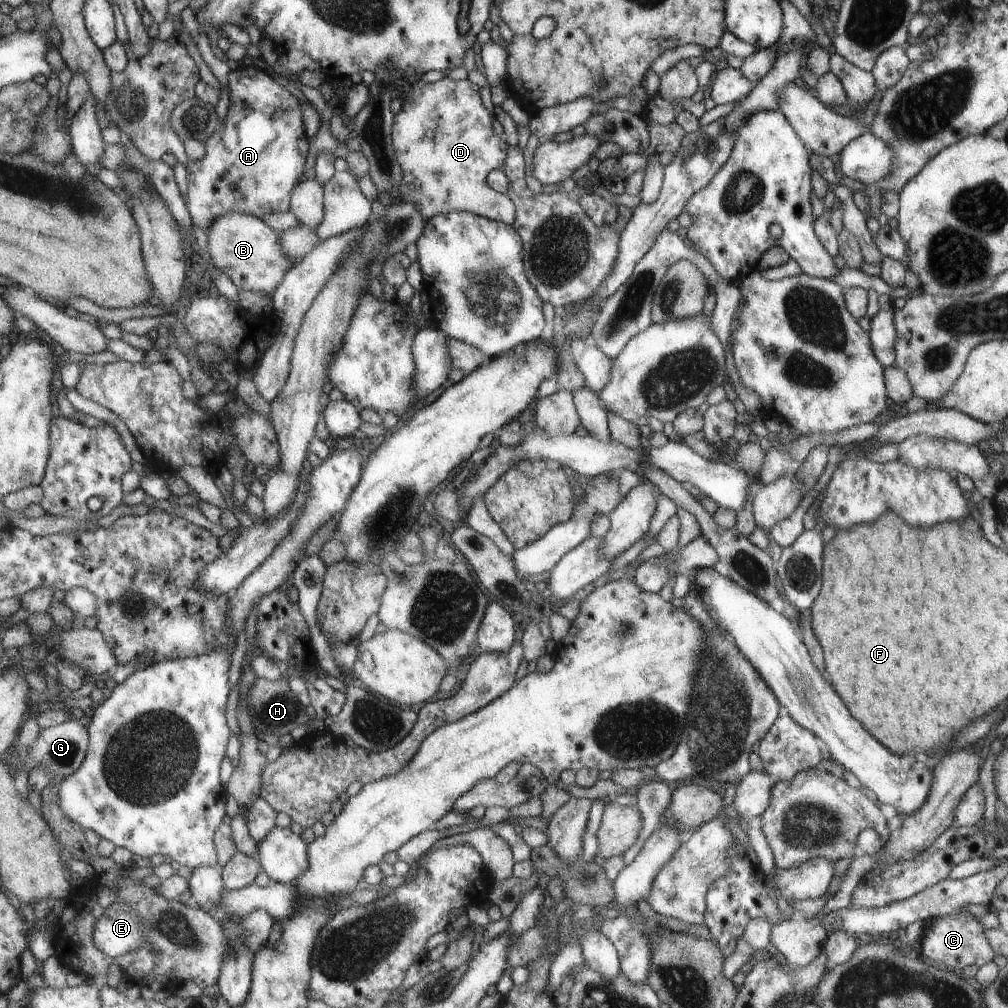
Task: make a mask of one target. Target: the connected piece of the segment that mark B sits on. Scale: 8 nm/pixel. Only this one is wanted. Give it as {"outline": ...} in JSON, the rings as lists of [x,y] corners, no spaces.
{"outline":[[[235,212],[219,216],[215,218],[207,235],[208,253],[214,266],[228,276],[237,288],[273,298],[293,268],[291,258],[285,254],[281,244],[281,234],[257,216]]]}

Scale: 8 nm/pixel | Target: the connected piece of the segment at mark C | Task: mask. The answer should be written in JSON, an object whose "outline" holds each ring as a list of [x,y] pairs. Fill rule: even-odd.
{"outline":[[[959,912],[956,916],[951,914],[942,915],[935,920],[935,926],[931,926],[925,934],[921,936],[921,950],[919,955],[928,962],[938,966],[949,968],[953,972],[961,972],[965,966],[977,966],[989,963],[993,958],[993,950],[988,938],[983,936],[981,924],[969,916],[967,912]]]}

